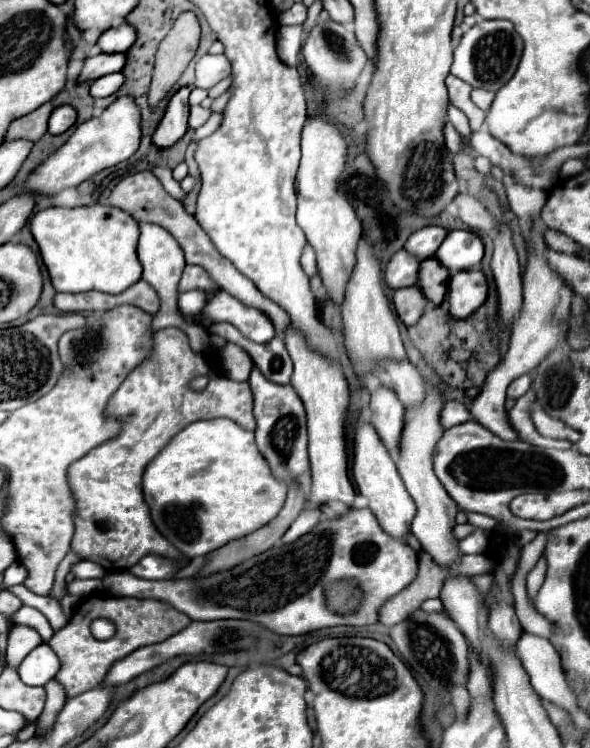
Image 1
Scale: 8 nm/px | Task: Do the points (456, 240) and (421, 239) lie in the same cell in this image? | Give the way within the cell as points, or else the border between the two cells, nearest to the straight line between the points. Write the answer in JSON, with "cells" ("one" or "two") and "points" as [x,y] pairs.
{"cells":"two","points":[[435,256],[435,253],[437,253],[437,251],[439,250],[441,243],[443,243],[443,241],[447,238],[447,235],[450,233],[450,230]]}

